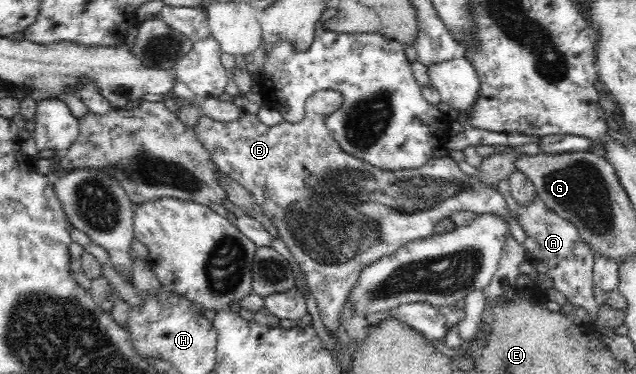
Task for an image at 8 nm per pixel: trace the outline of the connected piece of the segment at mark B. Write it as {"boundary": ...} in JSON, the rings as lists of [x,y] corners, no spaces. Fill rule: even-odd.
{"boundary":[[[319,90],[305,100],[305,117],[299,125],[283,121],[275,127],[266,127],[257,116],[244,111],[245,117],[241,121],[226,124],[203,115],[195,129],[197,138],[219,171],[249,191],[259,210],[264,211],[278,229],[281,241],[286,243],[293,258],[299,263],[309,292],[315,298],[324,328],[332,337],[342,335],[341,311],[345,297],[357,281],[361,269],[392,255],[410,241],[431,236],[435,225],[449,218],[455,211],[470,211],[475,215],[502,215],[508,221],[510,235],[517,243],[524,245],[527,239],[523,227],[509,216],[503,195],[496,189],[486,187],[476,176],[467,177],[459,168],[459,156],[455,153],[447,153],[441,159],[431,158],[419,169],[405,171],[381,171],[367,161],[344,153],[327,130],[327,117],[331,117],[343,103],[344,97],[339,91]]]}

